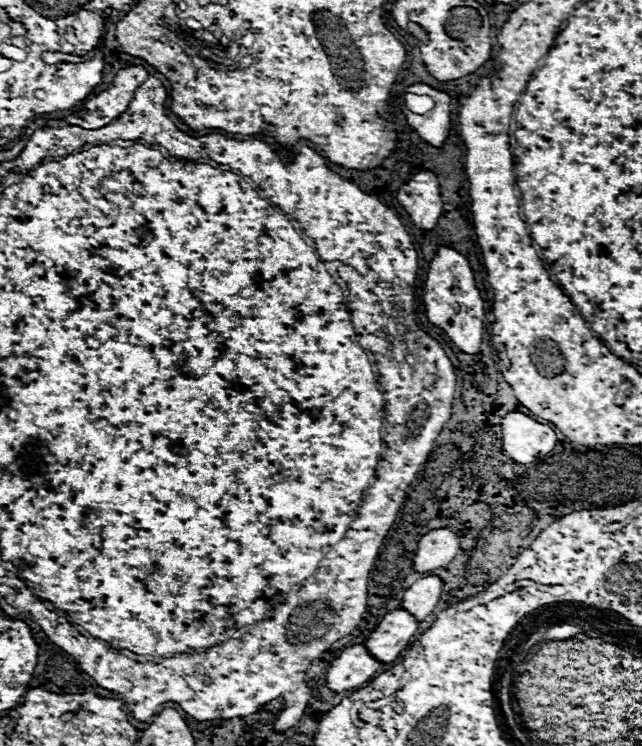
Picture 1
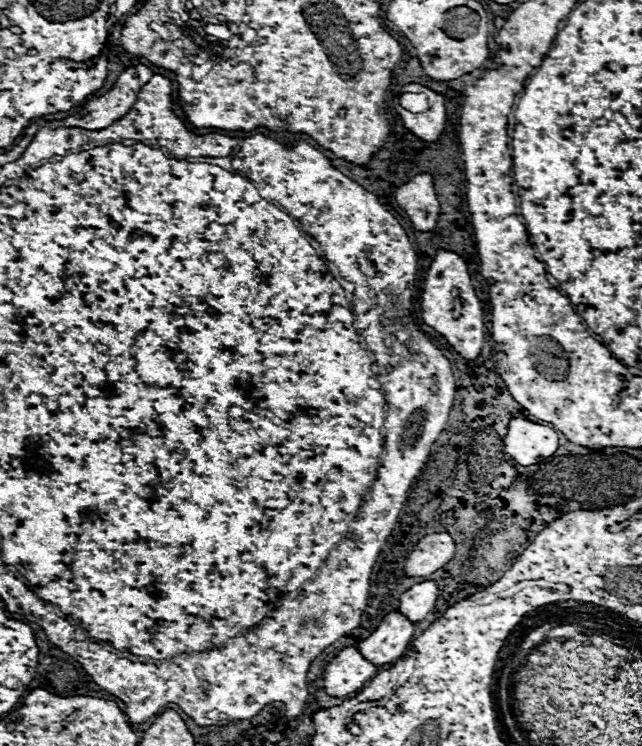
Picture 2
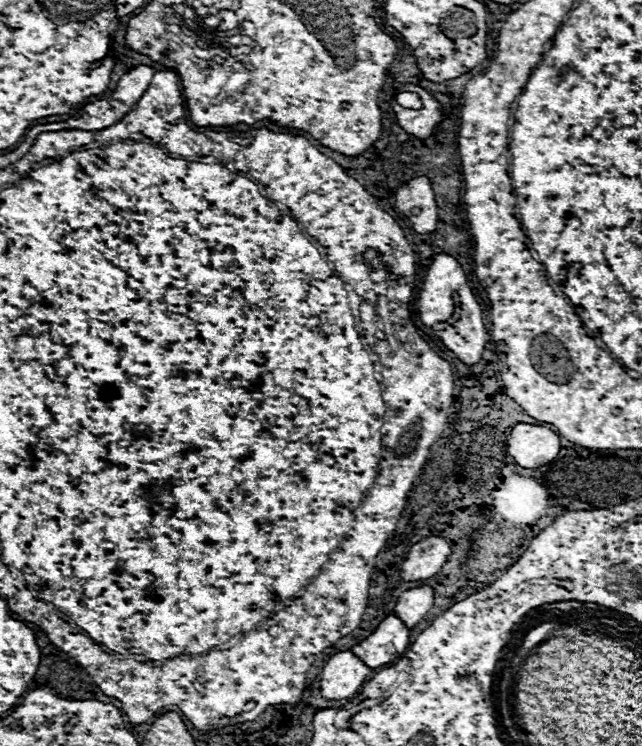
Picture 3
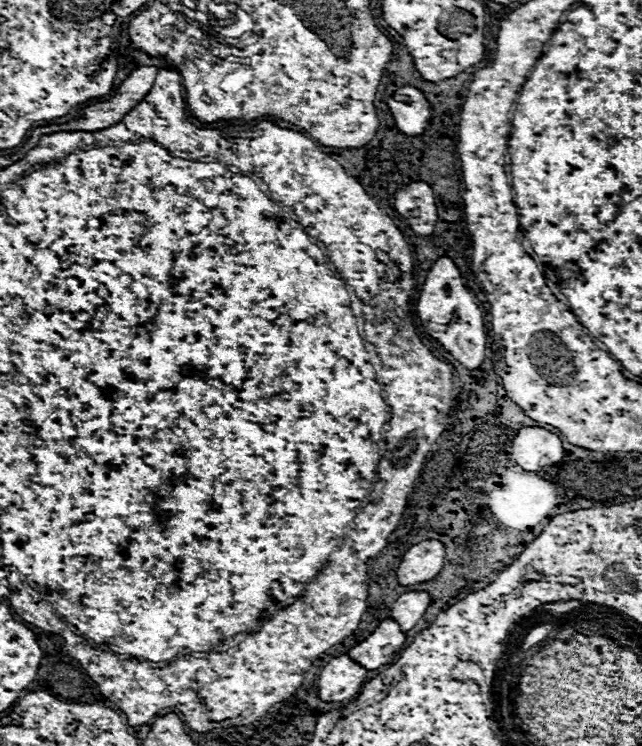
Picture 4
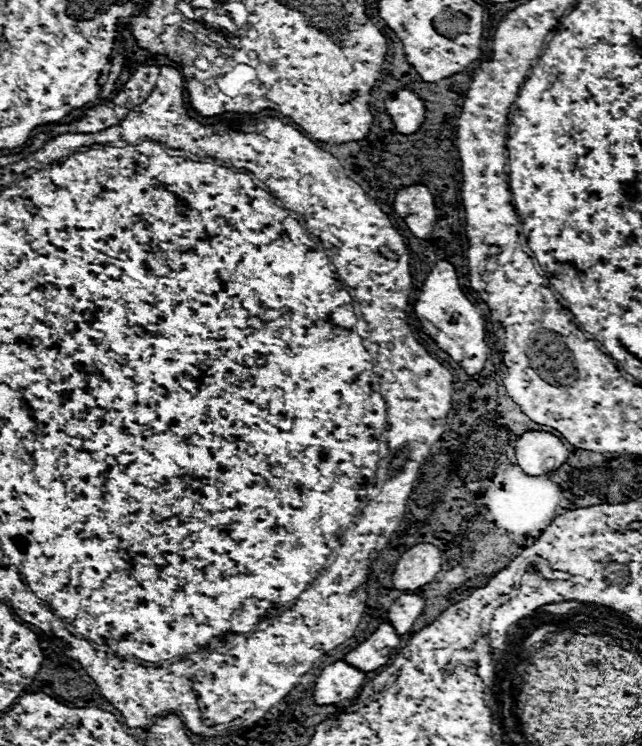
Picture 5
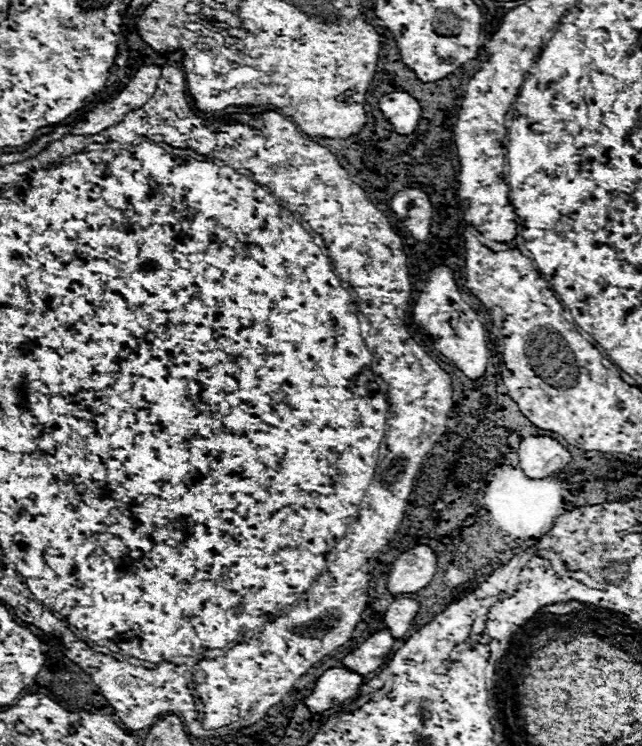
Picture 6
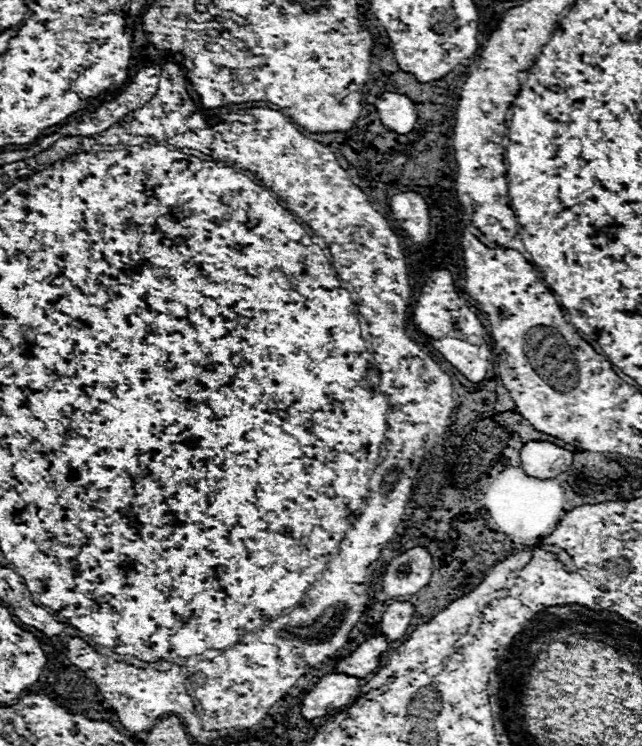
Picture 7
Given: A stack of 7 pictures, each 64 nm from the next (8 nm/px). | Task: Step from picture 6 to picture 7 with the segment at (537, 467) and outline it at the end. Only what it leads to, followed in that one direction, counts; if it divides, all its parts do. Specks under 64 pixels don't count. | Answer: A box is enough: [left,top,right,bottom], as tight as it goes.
[520,440,572,480]

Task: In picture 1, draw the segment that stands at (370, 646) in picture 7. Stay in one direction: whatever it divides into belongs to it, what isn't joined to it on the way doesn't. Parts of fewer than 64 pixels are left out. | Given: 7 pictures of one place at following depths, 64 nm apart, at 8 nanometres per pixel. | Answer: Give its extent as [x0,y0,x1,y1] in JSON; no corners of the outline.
[364,608,420,662]

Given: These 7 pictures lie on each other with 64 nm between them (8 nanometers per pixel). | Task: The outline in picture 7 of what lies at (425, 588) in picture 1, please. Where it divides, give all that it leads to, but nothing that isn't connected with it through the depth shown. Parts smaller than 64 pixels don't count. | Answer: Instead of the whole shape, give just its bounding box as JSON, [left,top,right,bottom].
[380,602,414,642]

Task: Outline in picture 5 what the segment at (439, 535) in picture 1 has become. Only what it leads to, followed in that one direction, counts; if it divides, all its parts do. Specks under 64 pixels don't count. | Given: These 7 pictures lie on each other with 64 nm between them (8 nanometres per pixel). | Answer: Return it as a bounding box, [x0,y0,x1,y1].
[392,544,442,590]

